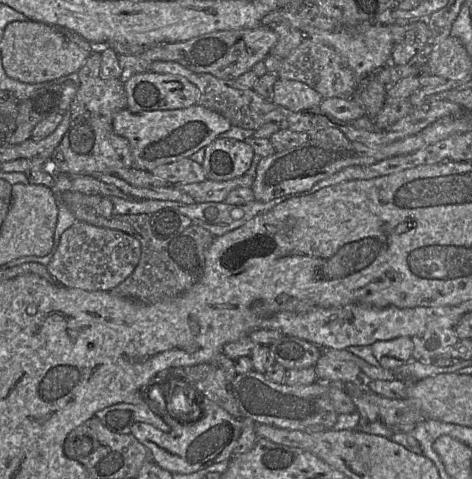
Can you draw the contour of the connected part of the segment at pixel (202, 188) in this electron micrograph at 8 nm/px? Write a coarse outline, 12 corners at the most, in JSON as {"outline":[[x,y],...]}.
{"outline":[[255,177],[173,185],[197,203],[224,202],[237,187],[251,188]]}

